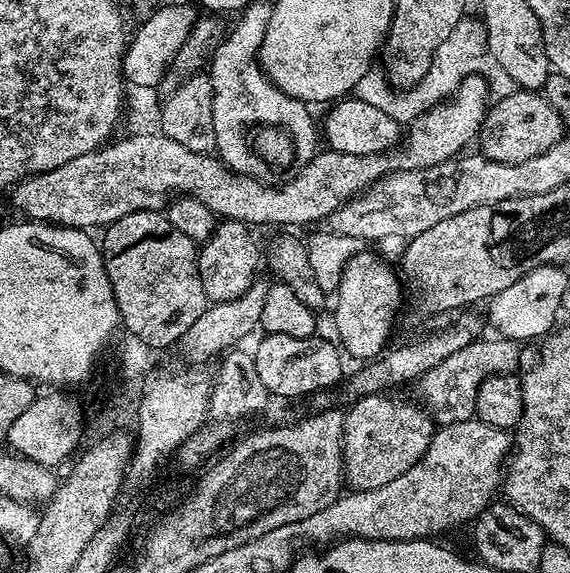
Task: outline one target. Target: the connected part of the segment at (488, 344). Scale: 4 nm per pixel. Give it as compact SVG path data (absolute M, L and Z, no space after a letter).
M479 337L471 345L451 353L450 357L425 372L418 380L417 386L424 399L422 402L431 410L438 426L474 418L475 400L482 381L489 375L512 374L518 370L516 367L521 359L521 351L516 340L504 337L485 338Z

